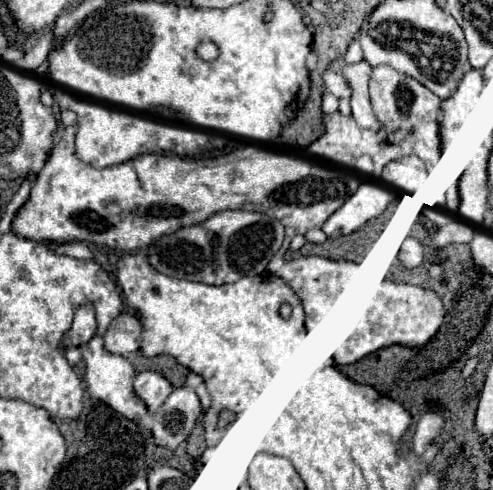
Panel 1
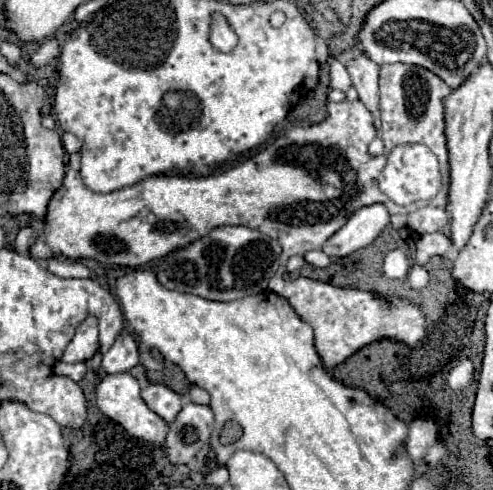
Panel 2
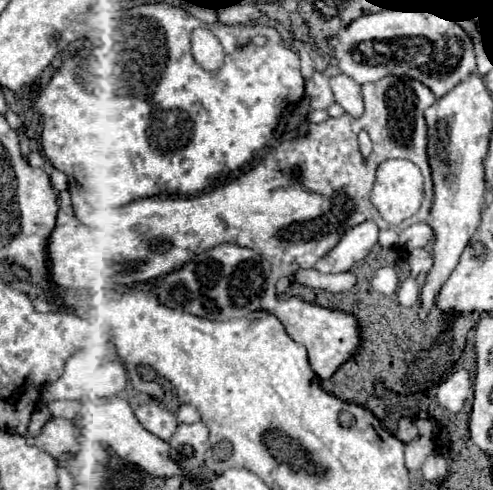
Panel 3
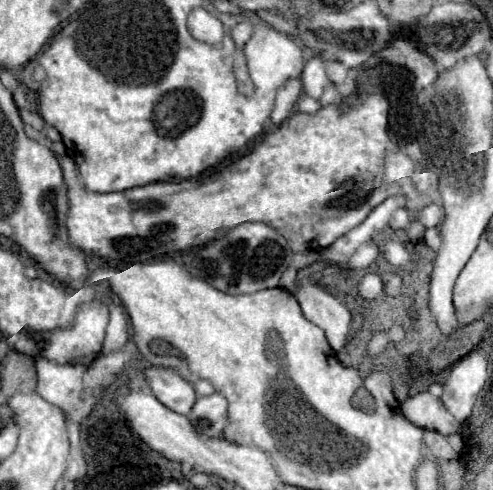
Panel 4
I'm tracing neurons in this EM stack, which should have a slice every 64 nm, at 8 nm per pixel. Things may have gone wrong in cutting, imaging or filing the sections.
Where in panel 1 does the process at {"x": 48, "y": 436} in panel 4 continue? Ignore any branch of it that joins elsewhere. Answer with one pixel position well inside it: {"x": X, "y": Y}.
{"x": 33, "y": 450}

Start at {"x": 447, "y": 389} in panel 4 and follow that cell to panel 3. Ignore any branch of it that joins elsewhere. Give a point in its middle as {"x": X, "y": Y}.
{"x": 455, "y": 389}

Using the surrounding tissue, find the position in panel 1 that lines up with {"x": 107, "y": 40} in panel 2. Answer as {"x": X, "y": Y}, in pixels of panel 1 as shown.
{"x": 91, "y": 48}

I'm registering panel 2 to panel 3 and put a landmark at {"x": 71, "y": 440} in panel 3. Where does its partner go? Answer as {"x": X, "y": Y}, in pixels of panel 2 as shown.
{"x": 75, "y": 403}

